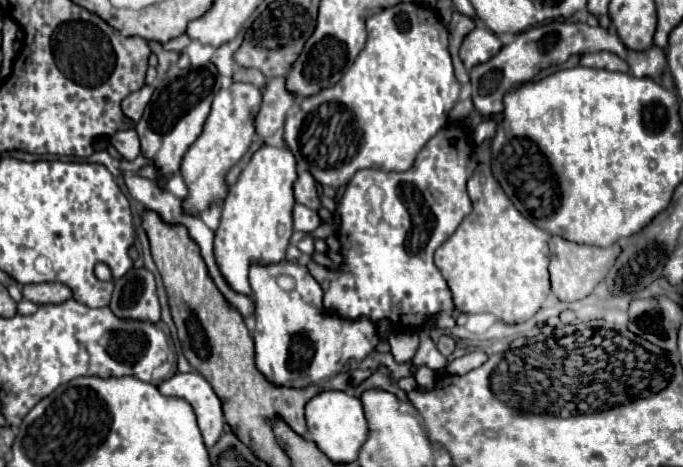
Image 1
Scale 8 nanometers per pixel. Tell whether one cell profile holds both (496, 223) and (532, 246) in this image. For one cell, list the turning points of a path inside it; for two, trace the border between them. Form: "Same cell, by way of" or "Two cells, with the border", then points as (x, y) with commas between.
Same cell, by way of (513, 254)

